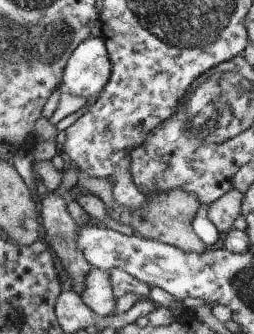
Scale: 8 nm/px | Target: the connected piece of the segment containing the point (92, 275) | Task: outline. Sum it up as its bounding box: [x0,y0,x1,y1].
[81,267,116,316]

